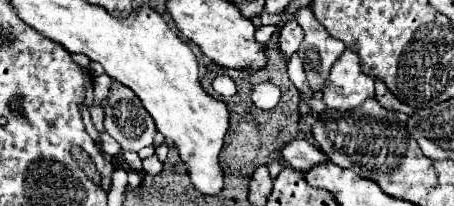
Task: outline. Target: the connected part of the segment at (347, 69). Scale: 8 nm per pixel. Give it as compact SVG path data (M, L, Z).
M346 48L326 80L324 104L334 110L350 110L360 108L370 98L374 98L374 78L360 70L358 54Z

